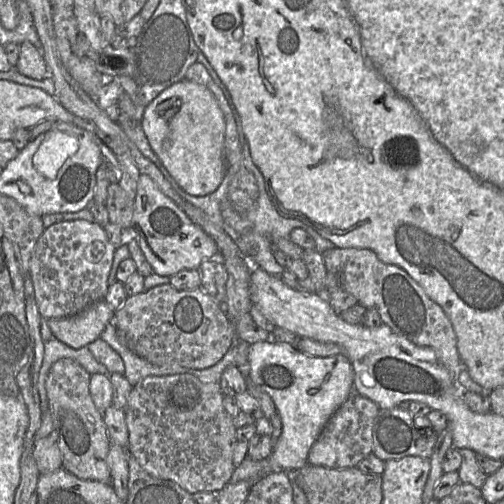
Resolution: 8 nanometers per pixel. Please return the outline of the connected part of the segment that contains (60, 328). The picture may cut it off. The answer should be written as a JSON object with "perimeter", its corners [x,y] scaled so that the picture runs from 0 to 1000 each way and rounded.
{"perimeter":[[[204,593],[151,625],[95,633],[95,643],[111,673],[141,690],[157,692],[198,671],[210,647],[224,641],[226,621]]]}

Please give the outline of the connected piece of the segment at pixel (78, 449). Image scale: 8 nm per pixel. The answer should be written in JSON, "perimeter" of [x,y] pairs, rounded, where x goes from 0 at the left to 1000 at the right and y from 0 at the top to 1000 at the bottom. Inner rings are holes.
{"perimeter":[[[139,710],[111,716],[93,746],[91,780],[97,813],[115,859],[123,927],[161,952],[218,958],[212,903],[218,871],[202,823],[177,776],[179,742]]]}

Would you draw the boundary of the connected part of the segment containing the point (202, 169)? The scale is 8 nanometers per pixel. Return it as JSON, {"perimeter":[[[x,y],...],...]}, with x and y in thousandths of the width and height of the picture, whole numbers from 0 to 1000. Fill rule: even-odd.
{"perimeter":[[[371,157],[345,165],[288,212],[282,254],[306,304],[371,383],[407,389],[433,373],[448,345],[448,244],[409,171]]]}

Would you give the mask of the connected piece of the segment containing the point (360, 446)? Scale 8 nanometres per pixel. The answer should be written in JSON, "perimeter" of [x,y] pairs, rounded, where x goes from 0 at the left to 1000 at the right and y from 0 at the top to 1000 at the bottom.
{"perimeter":[[[712,782],[696,784],[643,845],[611,897],[609,919],[655,931],[706,927],[716,913],[740,899],[740,845],[752,812],[742,796]]]}

